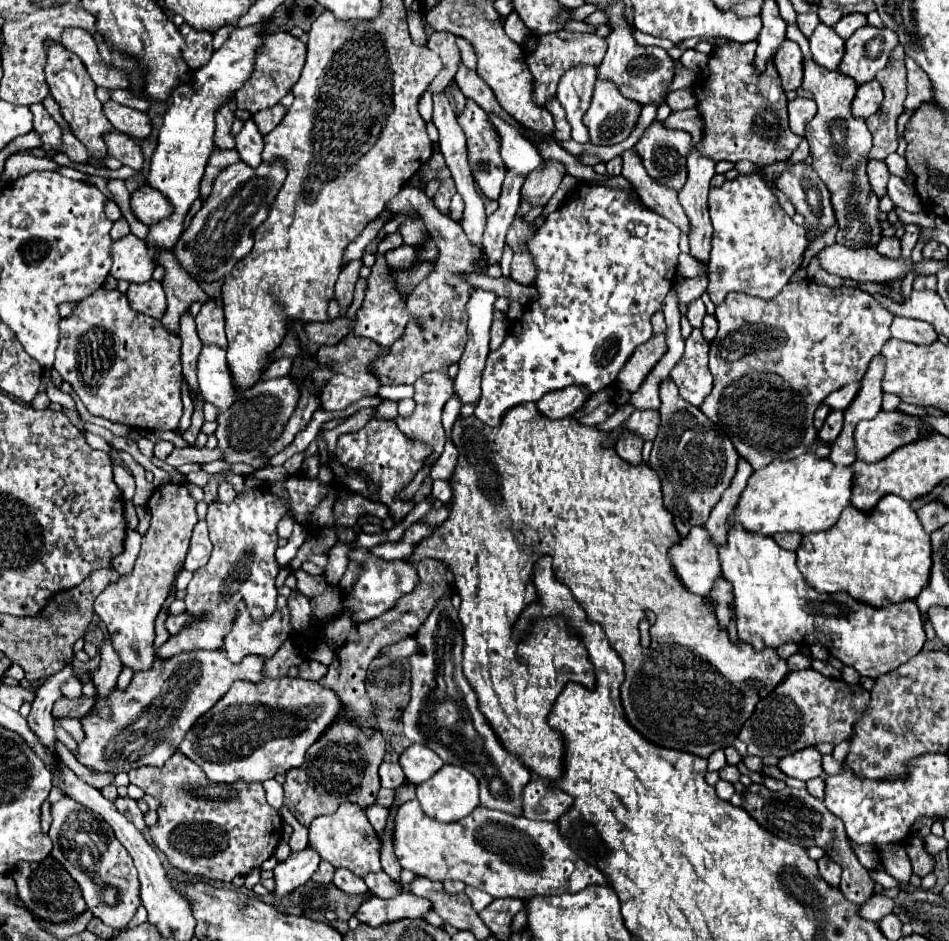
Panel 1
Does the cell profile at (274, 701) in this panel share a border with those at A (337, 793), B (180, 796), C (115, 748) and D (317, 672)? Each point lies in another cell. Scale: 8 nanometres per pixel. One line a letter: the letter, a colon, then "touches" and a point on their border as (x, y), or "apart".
A: touches (314, 742)
B: touches (195, 764)
C: touches (213, 706)
D: touches (308, 679)

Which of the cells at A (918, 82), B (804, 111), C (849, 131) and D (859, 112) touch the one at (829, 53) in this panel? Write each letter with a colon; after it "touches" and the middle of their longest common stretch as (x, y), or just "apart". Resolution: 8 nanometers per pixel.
A: apart
B: apart
C: touches (823, 66)
D: apart

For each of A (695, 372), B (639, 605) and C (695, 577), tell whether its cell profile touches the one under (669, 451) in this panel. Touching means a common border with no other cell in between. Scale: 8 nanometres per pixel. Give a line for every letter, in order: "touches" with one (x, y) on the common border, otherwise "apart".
A: touches (681, 395)
B: touches (662, 499)
C: touches (691, 529)

